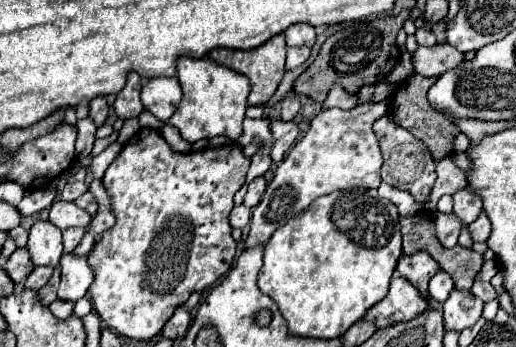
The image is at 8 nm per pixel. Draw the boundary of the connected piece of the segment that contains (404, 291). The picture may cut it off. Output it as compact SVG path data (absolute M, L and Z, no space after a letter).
M393 276L389 294L365 314L365 320L371 320L373 324L377 324L377 328L383 328L387 324L411 320L423 310L427 310L427 306L429 304L421 296L417 286L413 286L401 276Z

